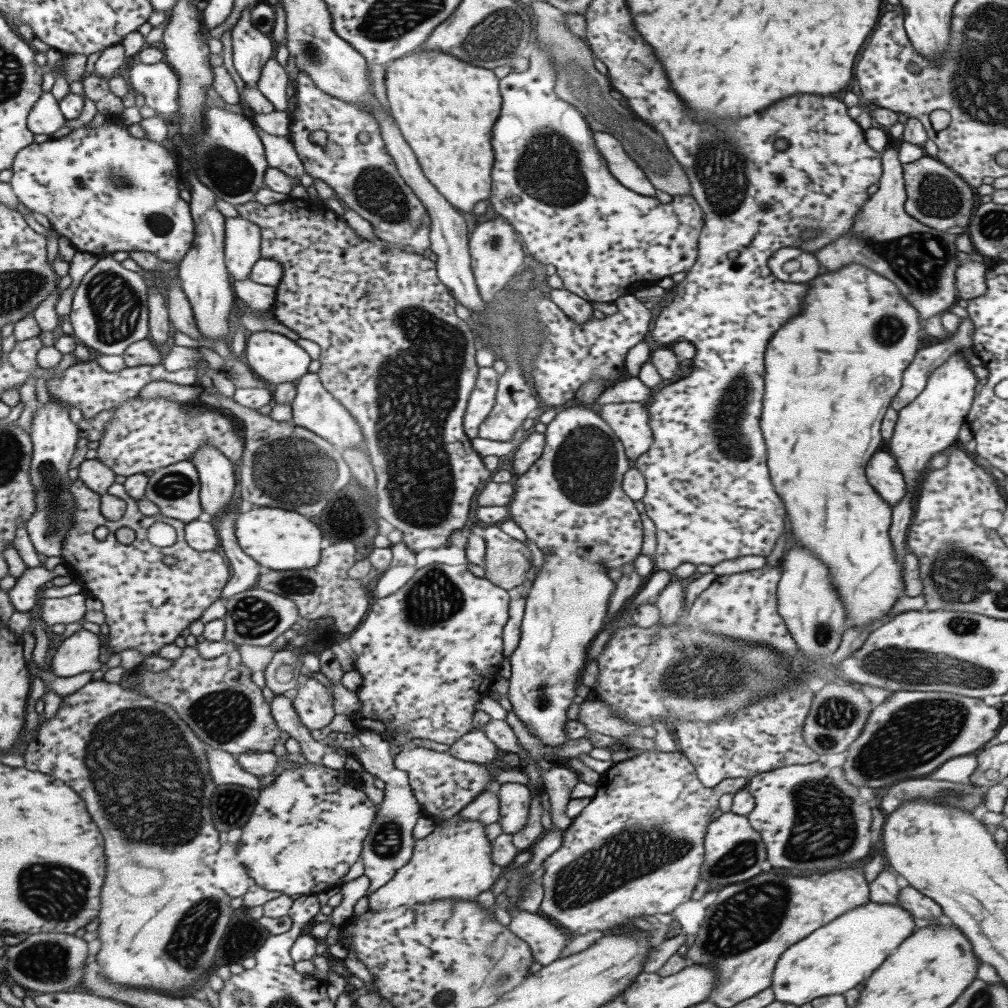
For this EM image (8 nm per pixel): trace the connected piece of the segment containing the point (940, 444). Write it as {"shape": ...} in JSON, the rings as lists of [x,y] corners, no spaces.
{"shape":[[[957,350],[951,353],[941,366],[929,373],[923,390],[909,404],[896,411],[894,431],[887,450],[894,458],[897,468],[901,470],[905,486],[907,486],[907,494],[902,496],[897,506],[892,506],[889,525],[893,556],[899,561],[908,553],[908,550],[905,550],[905,534],[913,516],[911,504],[913,504],[917,486],[917,482],[913,480],[919,480],[921,472],[930,469],[927,461],[934,454],[945,453],[956,446],[957,432],[959,432],[959,426],[966,420],[977,382],[978,378],[973,375],[972,367],[967,364],[960,350]]]}

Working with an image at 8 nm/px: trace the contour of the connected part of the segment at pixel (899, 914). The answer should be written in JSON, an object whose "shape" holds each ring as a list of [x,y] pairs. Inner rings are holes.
{"shape":[[[867,901],[816,928],[779,955],[769,988],[775,1001],[800,1006],[814,998],[843,994],[871,976],[874,970],[914,930],[912,916],[897,903]]]}

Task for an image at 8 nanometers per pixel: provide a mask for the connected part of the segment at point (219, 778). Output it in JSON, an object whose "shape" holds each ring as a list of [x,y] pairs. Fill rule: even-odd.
{"shape":[[[207,748],[205,755],[208,759],[208,769],[211,771],[212,781],[216,783],[216,786],[235,784],[257,791],[261,789],[259,779],[255,775],[245,772],[237,764],[235,756],[228,754],[227,751]]]}

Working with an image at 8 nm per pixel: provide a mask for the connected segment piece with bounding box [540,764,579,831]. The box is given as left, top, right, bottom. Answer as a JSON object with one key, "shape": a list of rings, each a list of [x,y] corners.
{"shape":[[[556,765],[548,770],[540,770],[543,790],[548,794],[549,818],[551,824],[564,831],[572,820],[565,816],[565,806],[571,798],[570,792],[579,782],[577,773],[564,765]]]}

